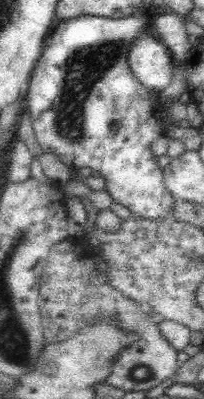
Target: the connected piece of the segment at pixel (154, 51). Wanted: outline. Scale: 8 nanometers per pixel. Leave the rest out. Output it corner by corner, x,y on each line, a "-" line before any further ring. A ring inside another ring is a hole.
151,30
142,32
128,53
128,65
146,89
158,93
172,79
172,57

